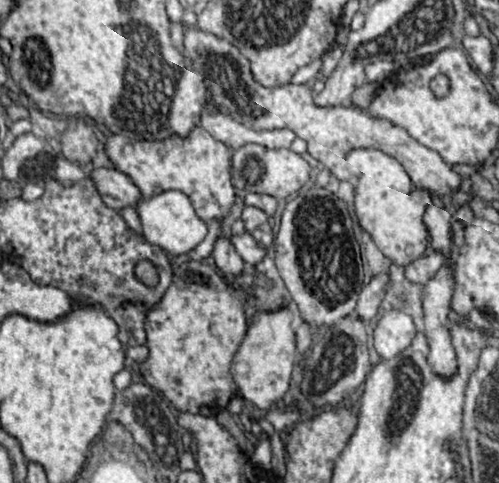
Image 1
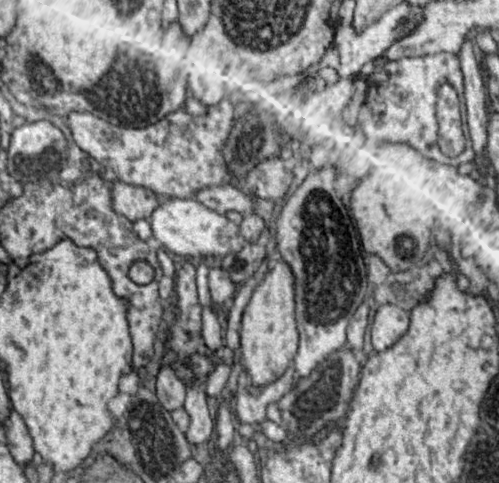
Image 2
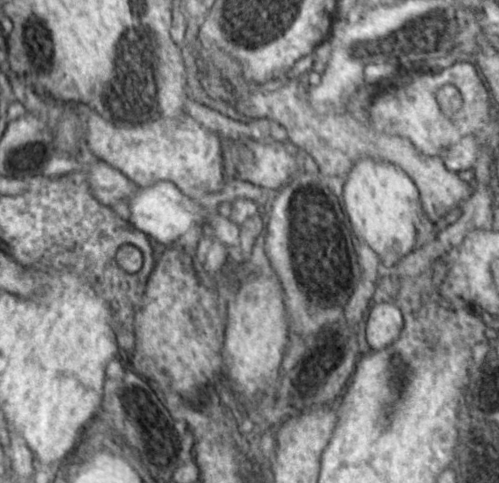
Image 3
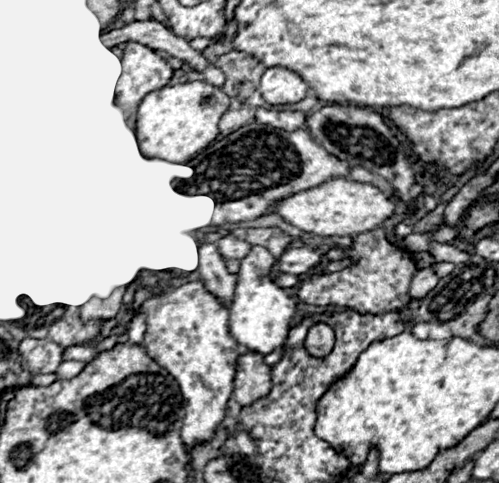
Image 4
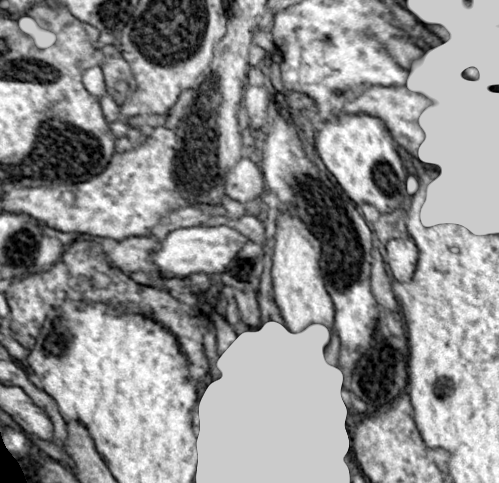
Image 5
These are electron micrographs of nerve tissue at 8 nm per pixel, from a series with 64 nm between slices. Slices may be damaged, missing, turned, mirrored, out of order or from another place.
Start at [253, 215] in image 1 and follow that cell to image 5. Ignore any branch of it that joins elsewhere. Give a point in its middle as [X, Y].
[250, 226]

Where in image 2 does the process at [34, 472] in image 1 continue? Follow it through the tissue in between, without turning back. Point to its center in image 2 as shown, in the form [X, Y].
[18, 438]

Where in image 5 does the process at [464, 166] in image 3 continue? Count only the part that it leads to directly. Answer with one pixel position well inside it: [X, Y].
[322, 38]

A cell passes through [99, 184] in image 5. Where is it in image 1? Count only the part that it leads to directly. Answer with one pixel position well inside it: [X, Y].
[199, 167]

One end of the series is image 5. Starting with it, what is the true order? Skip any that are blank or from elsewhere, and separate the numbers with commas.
5, 2, 4, 3, 1

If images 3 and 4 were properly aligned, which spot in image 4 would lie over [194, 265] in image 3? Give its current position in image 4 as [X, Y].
[304, 270]

